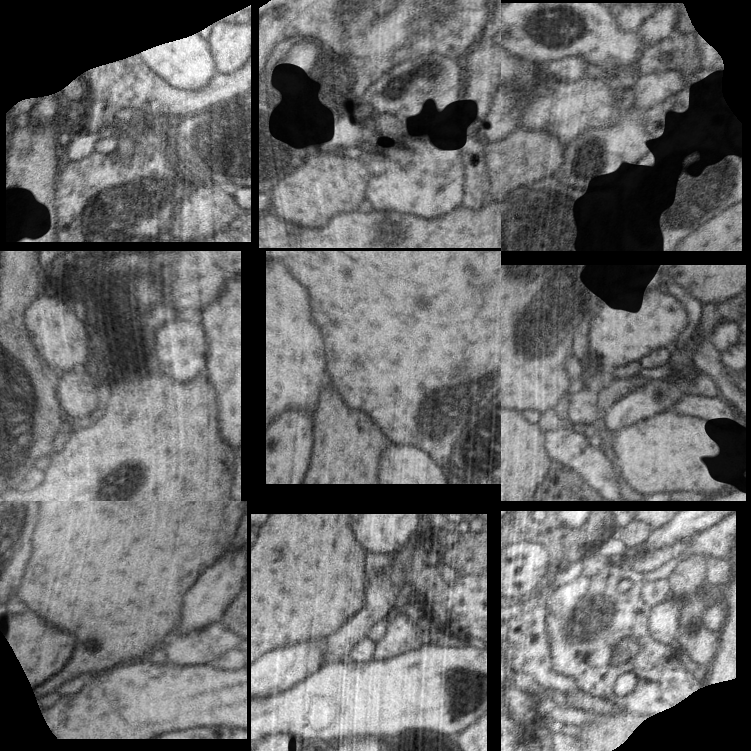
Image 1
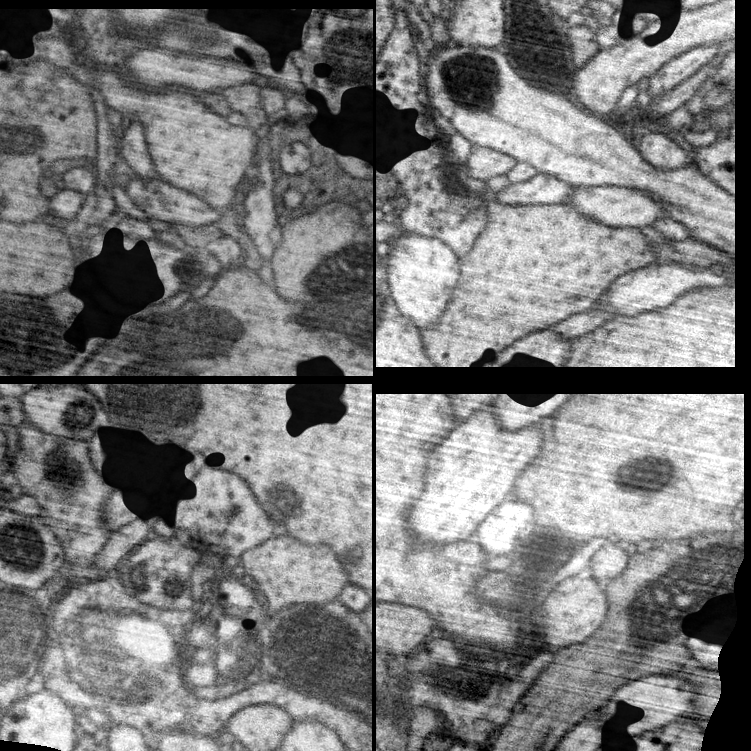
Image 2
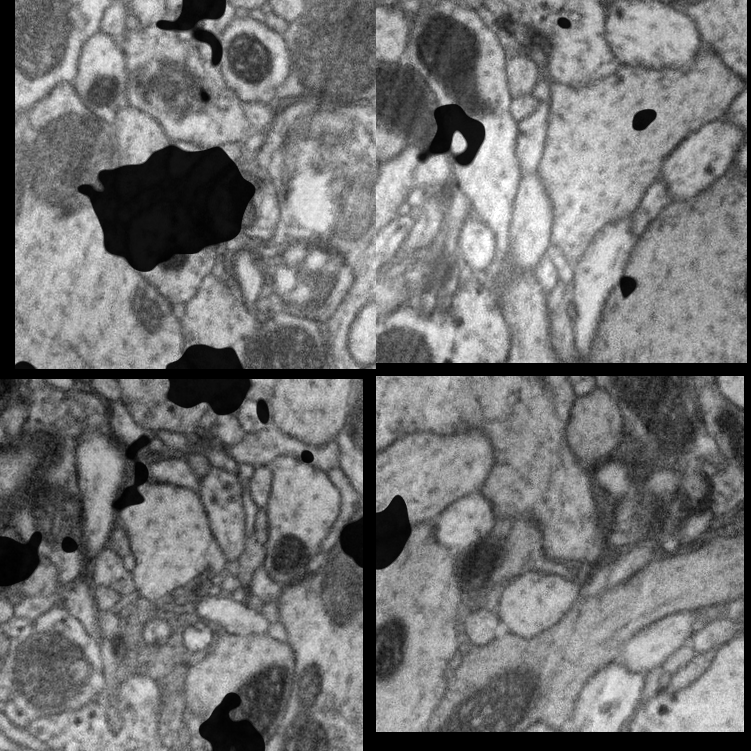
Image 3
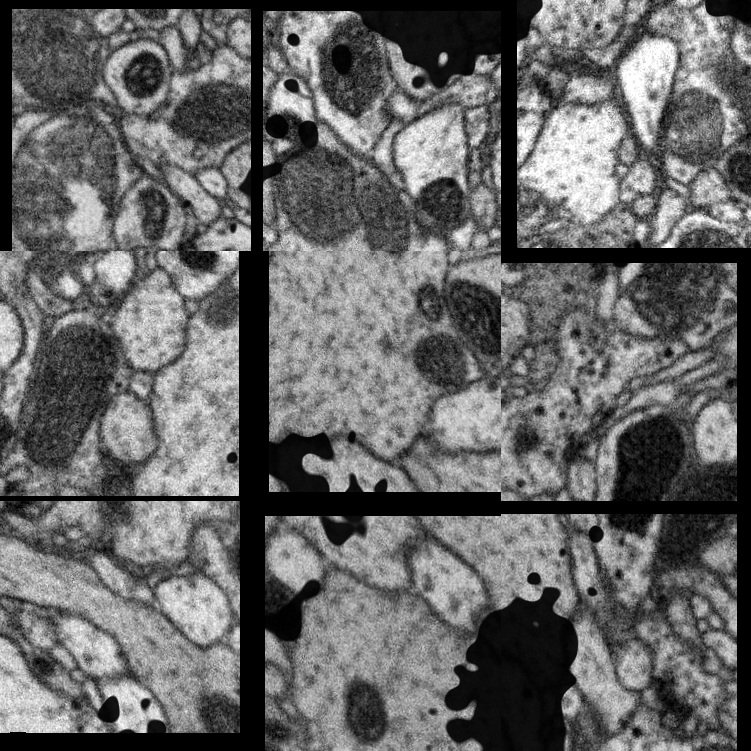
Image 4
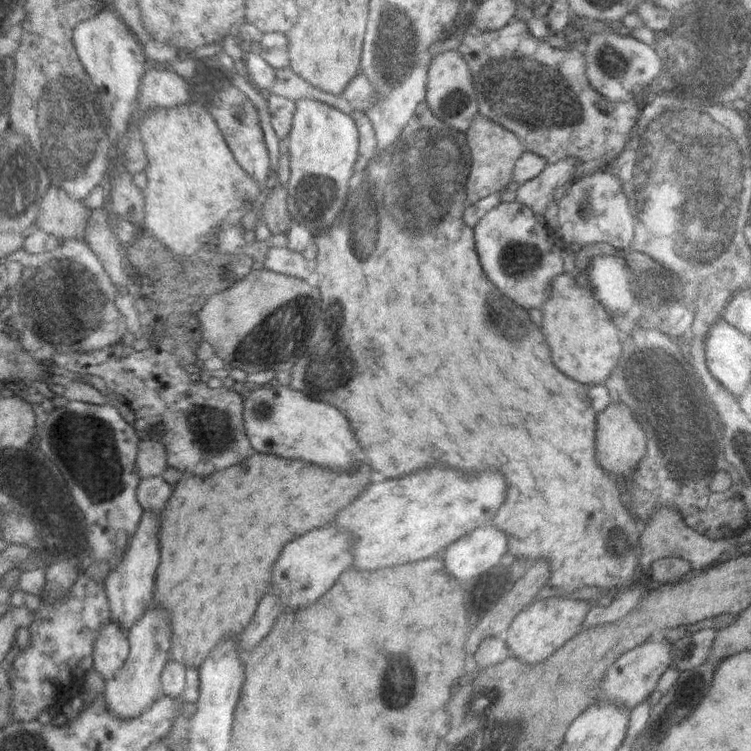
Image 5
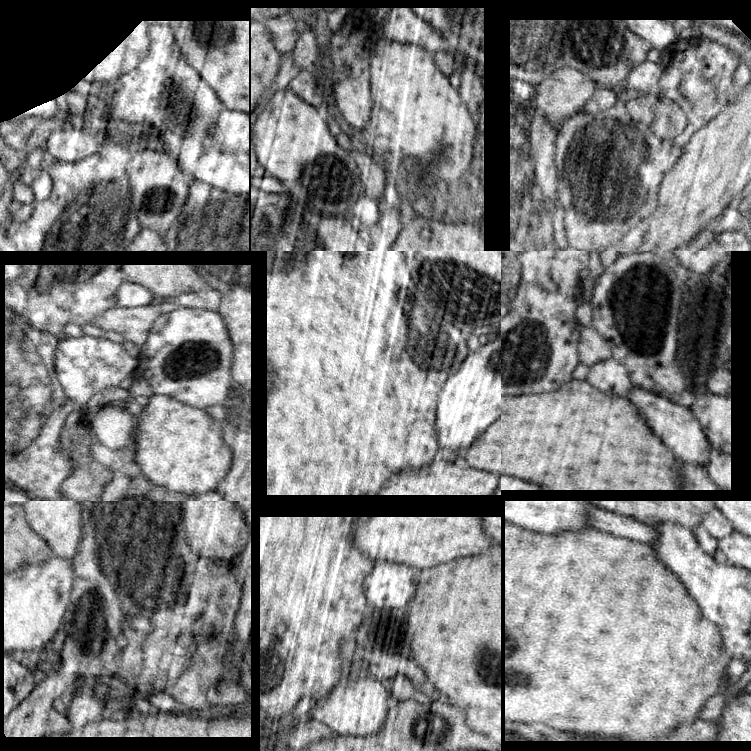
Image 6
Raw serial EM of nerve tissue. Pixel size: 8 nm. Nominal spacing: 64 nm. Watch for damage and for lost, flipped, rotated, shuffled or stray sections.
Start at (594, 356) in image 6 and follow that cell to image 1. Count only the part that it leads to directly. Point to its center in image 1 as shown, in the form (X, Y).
(401, 636)

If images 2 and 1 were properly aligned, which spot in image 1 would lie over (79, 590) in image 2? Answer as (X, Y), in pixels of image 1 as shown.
(484, 23)

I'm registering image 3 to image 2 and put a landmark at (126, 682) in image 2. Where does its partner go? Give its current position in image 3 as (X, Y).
(357, 190)

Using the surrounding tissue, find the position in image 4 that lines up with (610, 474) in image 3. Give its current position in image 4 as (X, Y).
(116, 482)

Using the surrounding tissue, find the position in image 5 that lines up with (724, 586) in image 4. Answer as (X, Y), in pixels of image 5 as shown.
(12, 558)

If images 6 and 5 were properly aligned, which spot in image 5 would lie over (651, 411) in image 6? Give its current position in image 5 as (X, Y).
(142, 555)

